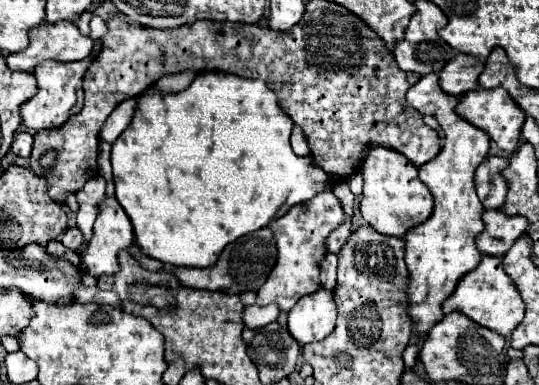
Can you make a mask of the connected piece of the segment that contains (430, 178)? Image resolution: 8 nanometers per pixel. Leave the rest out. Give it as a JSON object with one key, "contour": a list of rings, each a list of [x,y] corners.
{"contour":[[[436,73],[424,75],[414,87],[410,87],[406,93],[406,103],[424,115],[436,117],[446,135],[440,153],[418,169],[420,179],[434,195],[434,211],[424,223],[412,227],[404,235],[406,265],[410,273],[408,313],[416,321],[418,335],[426,335],[430,327],[442,319],[442,301],[454,291],[458,279],[472,271],[482,259],[482,253],[476,247],[476,235],[484,231],[484,205],[476,195],[474,171],[488,155],[490,135],[484,135],[484,131],[472,127],[454,111],[458,97],[440,89]]]}

